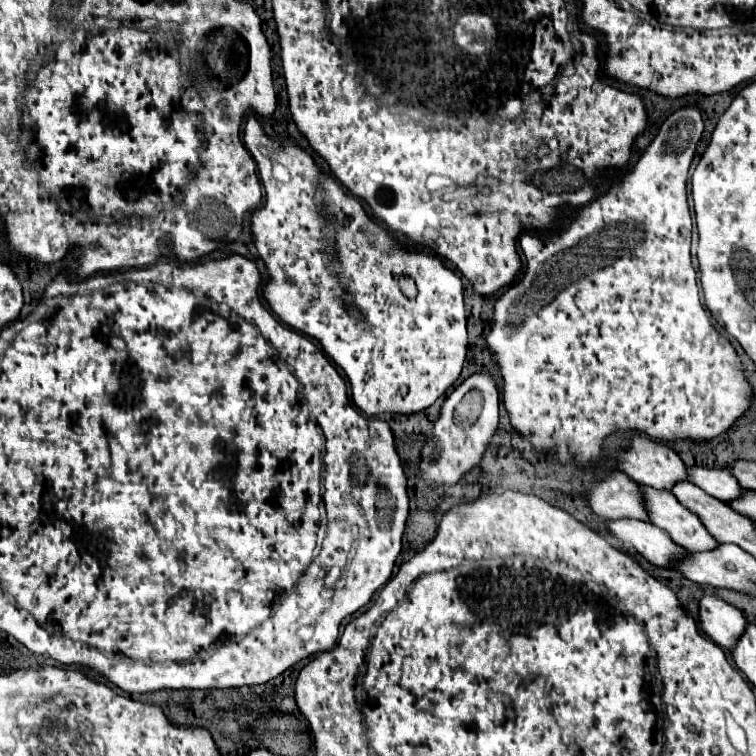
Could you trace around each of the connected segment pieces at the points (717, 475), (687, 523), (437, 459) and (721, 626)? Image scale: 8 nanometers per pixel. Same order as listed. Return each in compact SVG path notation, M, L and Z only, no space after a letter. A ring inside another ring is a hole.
M693 466L689 468L689 476L691 476L691 482L695 482L699 488L719 498L721 502L733 502L745 494L745 488L739 486L737 478L727 470Z
M643 486L643 490L651 522L669 532L677 544L683 544L689 552L707 552L717 548L719 542L707 532L699 516L689 512L673 492L661 492L649 486Z
M479 372L479 374L469 376L461 386L457 386L451 392L451 396L445 398L445 402L441 406L439 420L433 426L433 434L427 436L427 440L425 440L423 448L421 448L421 460L417 464L419 476L431 488L435 488L439 484L449 484L449 486L457 484L467 472L471 472L475 466L479 466L479 462L481 462L481 458L483 458L483 454L485 454L485 450L487 450L487 446L491 442L491 436L497 430L497 424L499 424L499 388L497 388L493 376L487 374L487 372ZM471 390L477 390L481 394L483 410L479 414L479 420L473 426L463 428L463 426L453 422L453 408Z
M703 596L699 604L699 618L703 632L725 650L733 650L747 628L747 620L741 610L715 596Z

